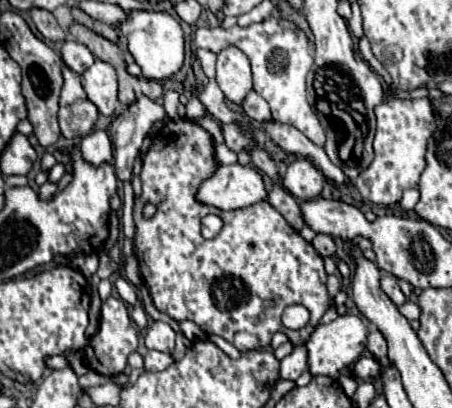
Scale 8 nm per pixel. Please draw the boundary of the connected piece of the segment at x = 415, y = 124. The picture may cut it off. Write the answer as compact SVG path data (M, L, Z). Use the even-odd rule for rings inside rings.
M384 99L374 107L378 127L374 135L374 161L356 177L360 195L378 205L398 203L406 189L418 185L418 175L426 167L426 143L434 133L434 111L430 99Z

